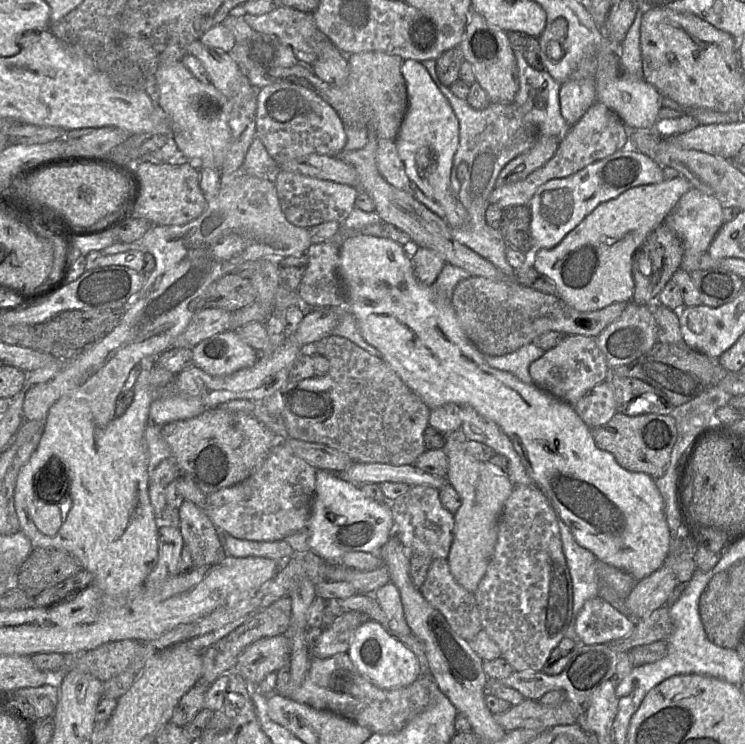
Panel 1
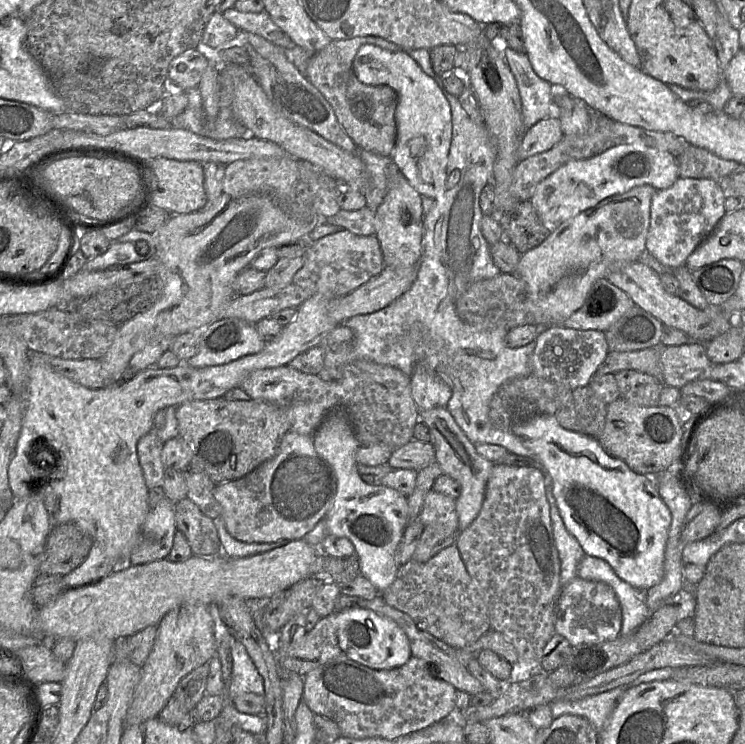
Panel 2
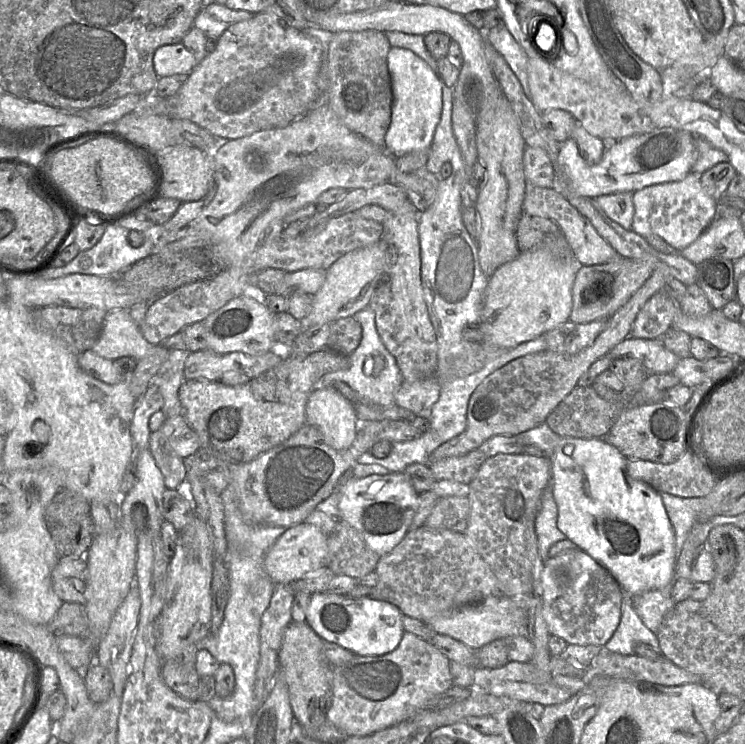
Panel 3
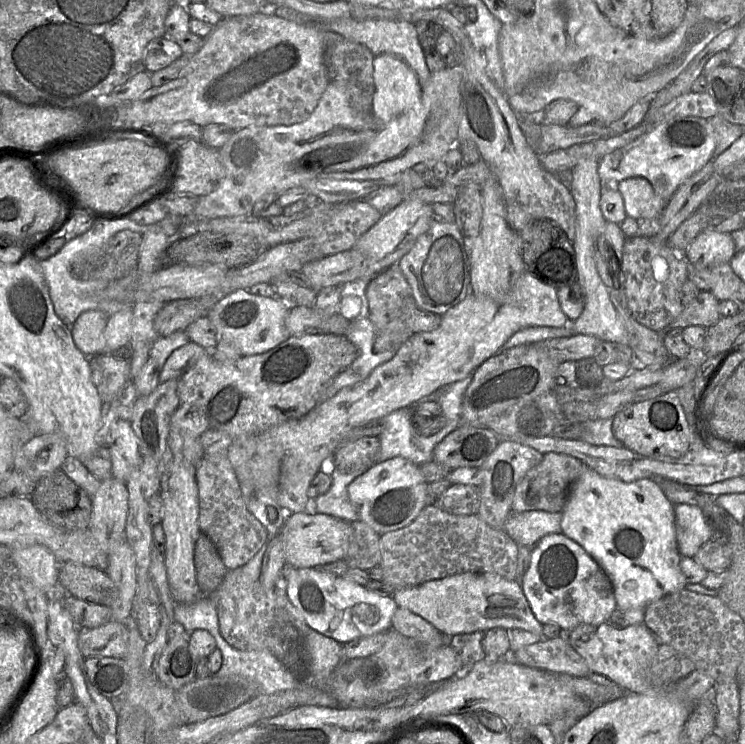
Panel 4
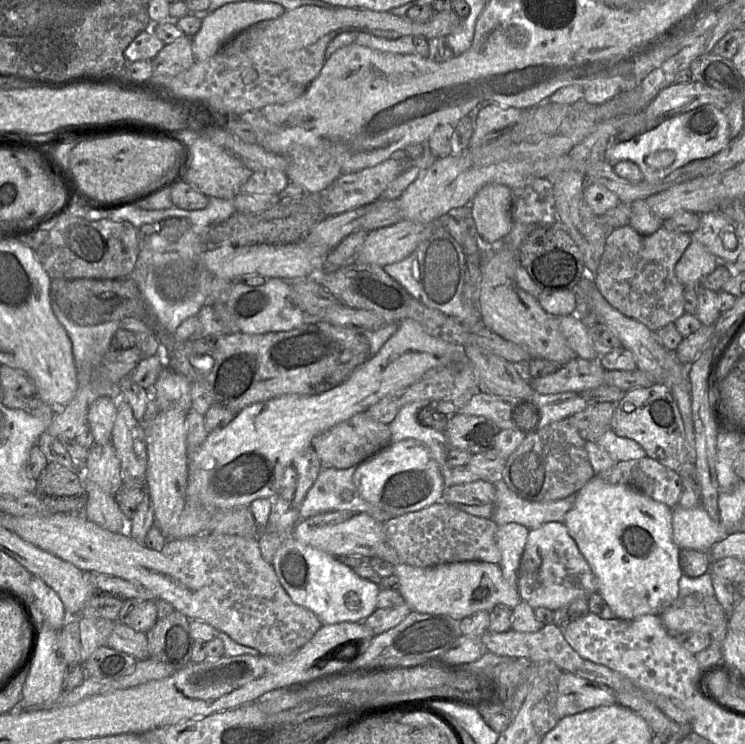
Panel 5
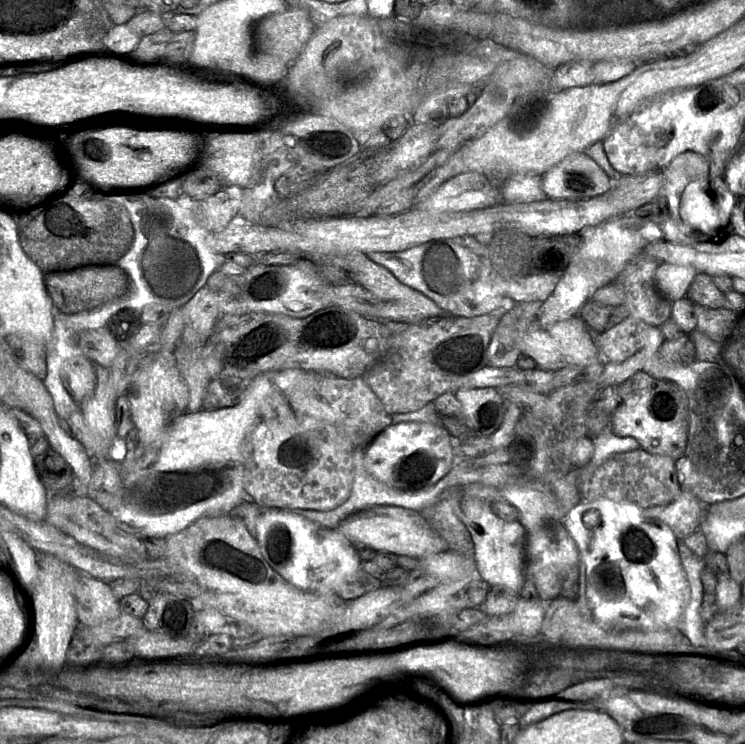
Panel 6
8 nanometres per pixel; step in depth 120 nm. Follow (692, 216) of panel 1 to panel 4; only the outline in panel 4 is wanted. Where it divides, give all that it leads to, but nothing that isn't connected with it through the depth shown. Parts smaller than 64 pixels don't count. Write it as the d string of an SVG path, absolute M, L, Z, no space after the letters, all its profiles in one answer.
M644 178L622 180L617 188L622 195L627 216L636 221L658 218L665 208L665 204L655 194L651 183Z

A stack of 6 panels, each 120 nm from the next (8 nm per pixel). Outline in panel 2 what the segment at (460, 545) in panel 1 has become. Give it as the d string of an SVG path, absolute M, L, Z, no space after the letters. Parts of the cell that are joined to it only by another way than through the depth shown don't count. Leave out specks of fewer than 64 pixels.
M436 407L420 410L420 421L424 422L431 432L431 444L435 448L436 461L442 473L445 473L461 485L461 494L456 500L459 532L466 529L478 516L485 498L486 486L490 477L493 462L477 453L474 444L469 440L453 416L446 408Z

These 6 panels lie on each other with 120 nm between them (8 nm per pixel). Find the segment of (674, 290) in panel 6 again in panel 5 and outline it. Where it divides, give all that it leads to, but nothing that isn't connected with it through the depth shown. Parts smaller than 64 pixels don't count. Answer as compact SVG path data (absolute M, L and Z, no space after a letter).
M692 241L675 266L675 275L686 287L699 285L700 281L713 272L720 260L704 245Z

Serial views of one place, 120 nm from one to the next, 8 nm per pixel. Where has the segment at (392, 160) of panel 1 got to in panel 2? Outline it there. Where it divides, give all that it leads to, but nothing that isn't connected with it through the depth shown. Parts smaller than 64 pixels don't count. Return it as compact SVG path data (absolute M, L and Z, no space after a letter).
M397 165L391 167L389 187L376 210L376 236L380 242L384 268L408 268L419 264L423 252L424 213L421 198Z

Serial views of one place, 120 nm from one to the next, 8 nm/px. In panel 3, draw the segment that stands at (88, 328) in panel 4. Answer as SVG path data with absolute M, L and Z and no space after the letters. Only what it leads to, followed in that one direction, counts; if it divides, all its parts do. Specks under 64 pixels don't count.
M112 309L106 313L98 340L91 350L112 361L121 357L132 357L140 360L155 353L156 346L147 342L141 333L140 326L131 318L129 309Z

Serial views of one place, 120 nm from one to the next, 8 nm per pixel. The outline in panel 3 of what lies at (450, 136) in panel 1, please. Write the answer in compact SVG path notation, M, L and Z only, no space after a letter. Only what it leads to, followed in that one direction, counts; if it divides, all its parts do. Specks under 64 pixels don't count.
M391 47L386 61L393 102L384 148L396 158L413 152L429 151L442 113L441 81L420 57L408 49Z

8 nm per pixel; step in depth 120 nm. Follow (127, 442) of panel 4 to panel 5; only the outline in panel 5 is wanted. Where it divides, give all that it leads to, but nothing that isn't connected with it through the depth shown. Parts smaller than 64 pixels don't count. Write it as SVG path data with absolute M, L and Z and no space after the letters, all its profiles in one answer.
M98 396L94 399L87 413L87 427L95 443L103 445L111 442L116 416L116 400L107 396Z

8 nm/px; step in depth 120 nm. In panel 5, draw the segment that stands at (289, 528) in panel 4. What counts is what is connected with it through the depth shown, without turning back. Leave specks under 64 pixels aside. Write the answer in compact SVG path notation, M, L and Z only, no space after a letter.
M327 511L301 520L294 529L294 537L306 545L336 557L348 555L372 557L379 551L380 545L386 542L383 524L384 522L363 512Z

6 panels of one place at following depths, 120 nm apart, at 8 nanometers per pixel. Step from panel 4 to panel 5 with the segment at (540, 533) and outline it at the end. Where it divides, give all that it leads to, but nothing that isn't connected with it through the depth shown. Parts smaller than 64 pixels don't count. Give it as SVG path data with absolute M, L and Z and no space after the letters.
M501 480L495 483L494 505L458 506L465 512L493 520L497 525L518 523L529 530L539 528L548 522L564 523L566 514L572 509L576 494L550 502L529 502L519 498Z

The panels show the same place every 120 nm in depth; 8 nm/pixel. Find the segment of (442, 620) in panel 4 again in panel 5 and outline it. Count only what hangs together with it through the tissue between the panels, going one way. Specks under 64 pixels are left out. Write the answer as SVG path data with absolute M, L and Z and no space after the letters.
M466 561L419 568L408 564L397 565L394 575L399 579L399 593L411 611L424 614L447 615L458 621L478 612L490 612L496 605L503 604L514 609L521 601L518 586L511 585L502 574L500 566L482 561Z

